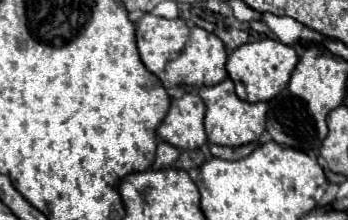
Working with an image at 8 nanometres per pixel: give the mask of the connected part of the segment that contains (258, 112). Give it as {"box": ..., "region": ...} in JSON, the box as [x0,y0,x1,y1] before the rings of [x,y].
{"box":[199,79,267,147],"region":[[[225,79],[217,85],[211,87],[201,87],[199,97],[205,101],[205,133],[209,143],[215,145],[225,145],[225,147],[239,147],[247,145],[259,139],[259,135],[265,131],[265,113],[267,113],[267,103],[247,103],[241,101],[235,95],[233,81]]]}

